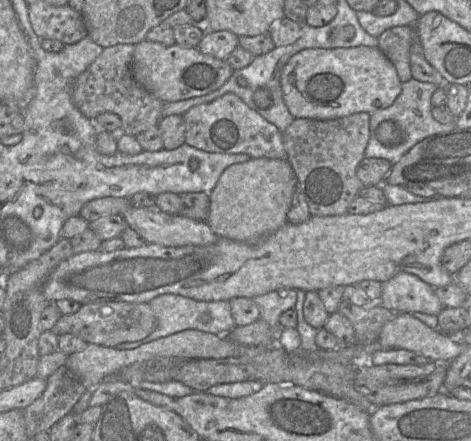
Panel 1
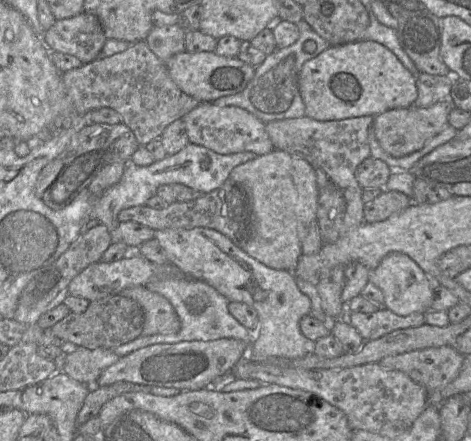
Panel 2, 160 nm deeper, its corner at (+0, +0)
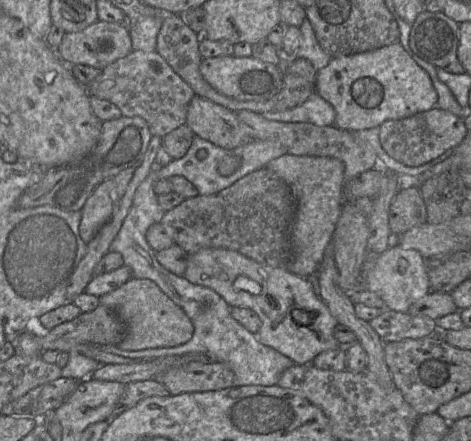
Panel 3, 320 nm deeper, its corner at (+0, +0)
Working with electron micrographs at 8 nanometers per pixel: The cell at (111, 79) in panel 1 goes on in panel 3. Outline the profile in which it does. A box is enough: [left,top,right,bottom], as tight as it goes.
[85,50,195,137]

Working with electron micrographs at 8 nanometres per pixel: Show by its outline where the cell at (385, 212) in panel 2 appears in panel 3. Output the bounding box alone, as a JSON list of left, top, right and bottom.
[389,187,427,235]

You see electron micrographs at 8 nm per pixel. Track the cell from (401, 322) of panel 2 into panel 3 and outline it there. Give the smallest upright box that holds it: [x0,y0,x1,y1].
[368,310,438,343]

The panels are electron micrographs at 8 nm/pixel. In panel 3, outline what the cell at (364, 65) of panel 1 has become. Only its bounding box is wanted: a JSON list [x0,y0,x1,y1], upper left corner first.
[315,42,438,131]

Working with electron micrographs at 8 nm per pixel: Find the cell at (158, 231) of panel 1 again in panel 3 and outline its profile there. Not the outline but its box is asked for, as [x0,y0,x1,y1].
[184,248,343,364]

